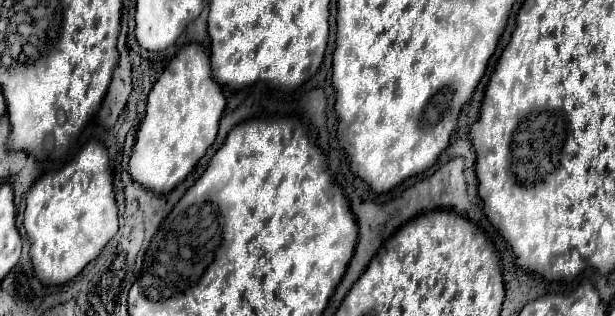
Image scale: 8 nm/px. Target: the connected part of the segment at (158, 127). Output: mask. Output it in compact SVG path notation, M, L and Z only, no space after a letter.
M201 44L183 46L179 54L165 66L147 96L147 114L139 126L129 160L131 180L155 194L171 192L179 182L185 180L185 176L215 142L223 110L225 96L221 86L211 78L207 50Z

